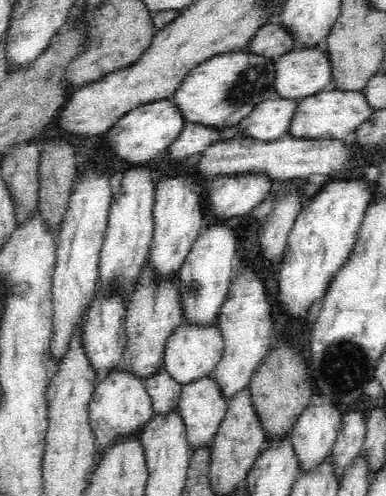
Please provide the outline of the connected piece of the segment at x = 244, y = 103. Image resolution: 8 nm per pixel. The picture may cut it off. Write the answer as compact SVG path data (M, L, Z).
M250 50L220 52L211 55L189 71L172 96L183 111L186 122L202 122L212 126L240 123L257 103L277 95L274 88L275 58Z

